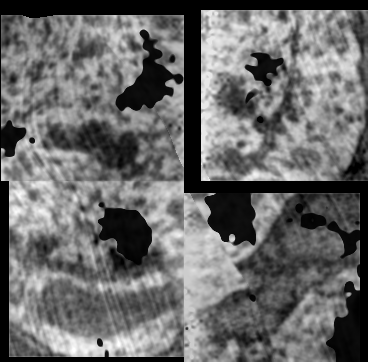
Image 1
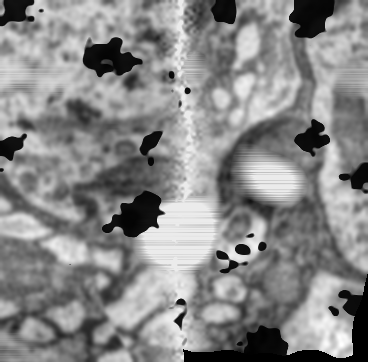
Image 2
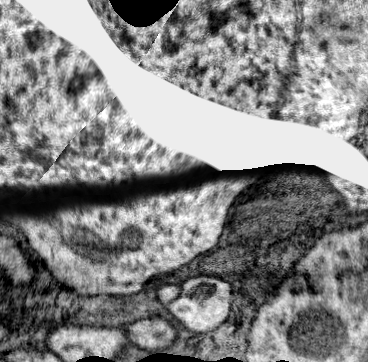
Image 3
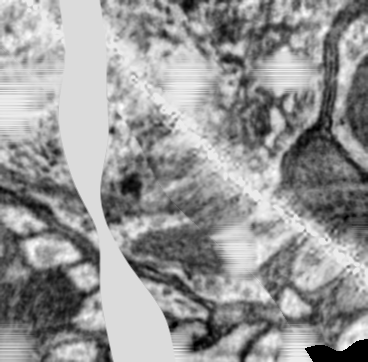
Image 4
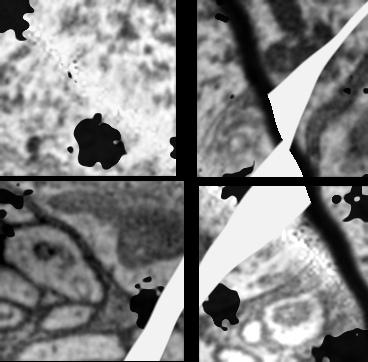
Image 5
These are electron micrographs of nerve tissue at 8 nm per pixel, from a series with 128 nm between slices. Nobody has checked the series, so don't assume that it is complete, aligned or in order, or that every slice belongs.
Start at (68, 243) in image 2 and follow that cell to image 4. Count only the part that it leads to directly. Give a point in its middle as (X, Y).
(87, 277)

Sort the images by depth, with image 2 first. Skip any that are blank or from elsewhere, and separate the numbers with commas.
2, 4, 5, 3, 1

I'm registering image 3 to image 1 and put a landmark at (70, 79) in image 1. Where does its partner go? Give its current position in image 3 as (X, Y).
(20, 80)

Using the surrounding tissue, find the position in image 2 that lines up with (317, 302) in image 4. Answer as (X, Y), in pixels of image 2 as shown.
(234, 286)

